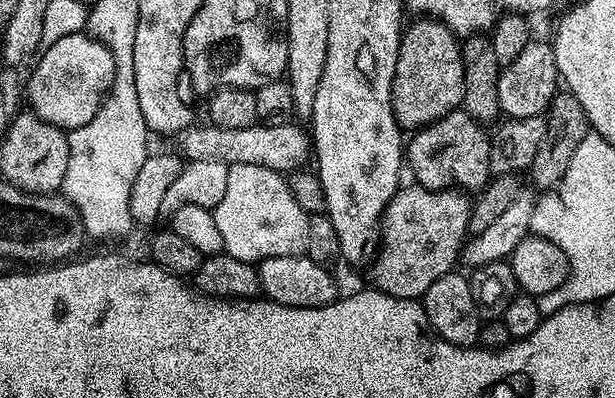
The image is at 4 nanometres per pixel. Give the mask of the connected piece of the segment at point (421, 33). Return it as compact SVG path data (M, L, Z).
M419 17L416 23L408 22L402 32L398 48L395 52L395 76L391 90L391 104L395 119L404 132L414 133L420 127L428 127L441 117L456 110L462 104L465 89L465 73L463 72L463 49L455 32L448 29L440 19Z

